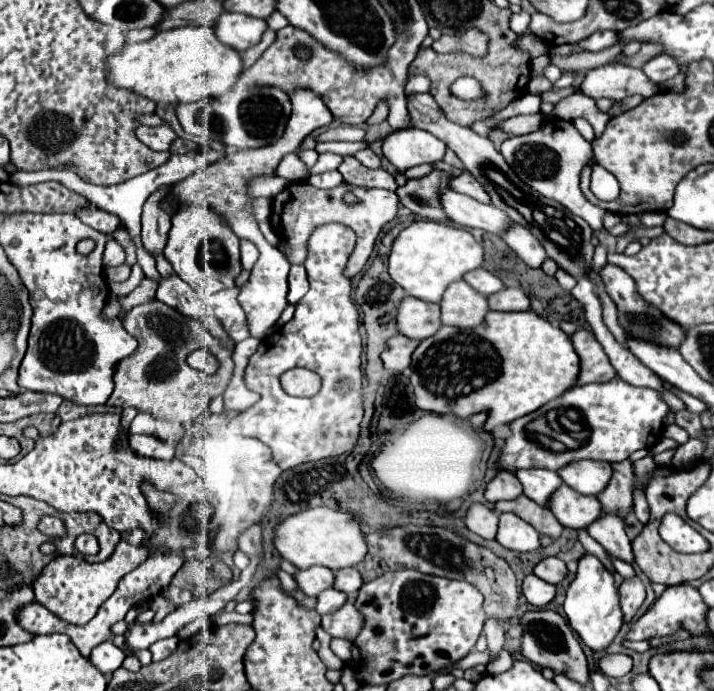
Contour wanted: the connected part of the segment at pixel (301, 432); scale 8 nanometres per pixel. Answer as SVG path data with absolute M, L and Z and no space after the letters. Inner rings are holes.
M324 225L312 233L308 259L304 263L310 291L298 301L294 317L260 341L244 373L246 387L260 393L260 401L238 413L230 423L240 435L250 435L266 443L280 469L346 453L358 439L364 415L360 371L362 341L358 333L360 317L356 303L350 297L352 283L342 275L352 247L354 235L348 227ZM294 367L304 367L320 375L322 387L314 397L290 397L282 389L280 375Z

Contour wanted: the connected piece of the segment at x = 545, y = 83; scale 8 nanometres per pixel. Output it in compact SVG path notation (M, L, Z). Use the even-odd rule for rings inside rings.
M532 77L526 87L528 93L544 93L548 89L552 89L552 83L546 77Z

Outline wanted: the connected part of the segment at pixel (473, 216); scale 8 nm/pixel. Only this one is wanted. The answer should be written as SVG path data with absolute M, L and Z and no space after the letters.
M454 189L442 191L442 207L448 219L460 227L478 227L494 235L504 235L512 227L512 219L492 203L484 205Z

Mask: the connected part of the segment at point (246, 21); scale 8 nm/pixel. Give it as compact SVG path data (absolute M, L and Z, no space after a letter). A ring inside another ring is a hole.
M222 13L216 19L214 29L220 43L236 51L244 51L252 47L256 41L260 41L260 35L268 29L268 25L264 19L256 19L240 13Z

